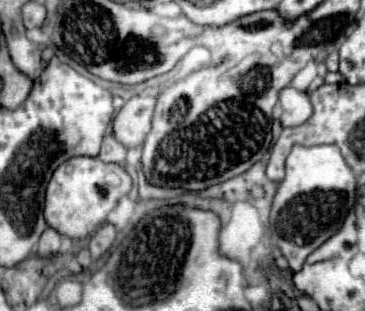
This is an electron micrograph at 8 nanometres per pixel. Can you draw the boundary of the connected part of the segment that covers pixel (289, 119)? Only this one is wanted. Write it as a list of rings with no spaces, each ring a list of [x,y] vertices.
[[[284,87],[280,91],[280,121],[282,127],[296,127],[302,125],[304,121],[310,119],[312,115],[312,103],[310,103],[310,93],[308,91],[300,91],[294,87]]]

